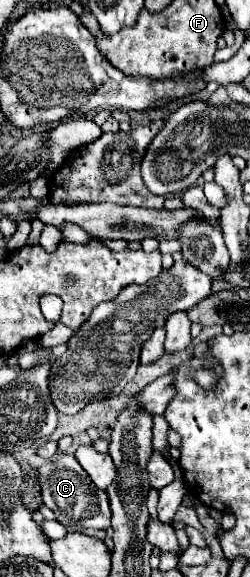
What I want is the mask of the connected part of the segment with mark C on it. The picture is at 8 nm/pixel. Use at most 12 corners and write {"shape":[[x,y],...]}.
{"shape":[[74,455],[38,469],[42,501],[66,527],[110,527],[110,499]]}

